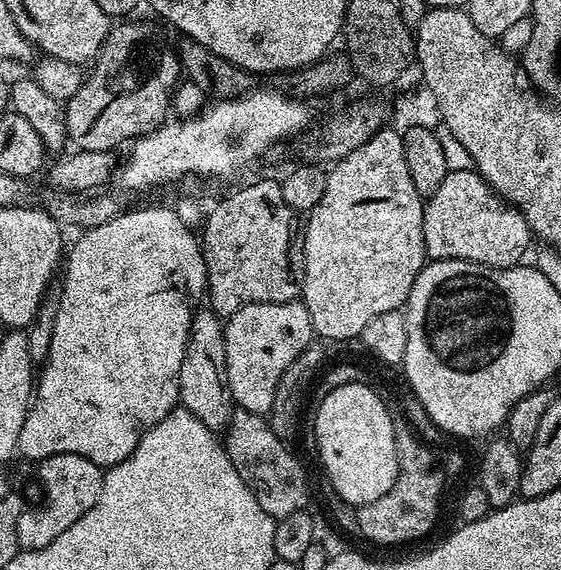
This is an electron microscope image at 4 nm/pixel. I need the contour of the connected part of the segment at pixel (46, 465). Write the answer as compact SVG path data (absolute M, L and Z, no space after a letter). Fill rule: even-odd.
M53 454L52 457L39 460L38 467L40 481L47 493L43 507L27 508L19 516L16 537L19 548L24 551L42 549L45 545L50 545L56 537L60 537L65 529L70 528L95 504L102 488L103 470L79 454ZM60 495L70 498L60 499Z

